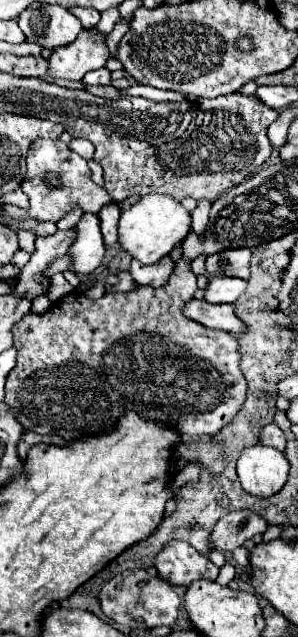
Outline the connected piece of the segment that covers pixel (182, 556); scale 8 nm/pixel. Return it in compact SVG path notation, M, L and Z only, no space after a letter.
M185 541L167 543L167 547L155 557L155 567L163 579L183 587L195 579L215 581L219 575L219 567L215 567L205 555L199 555Z

